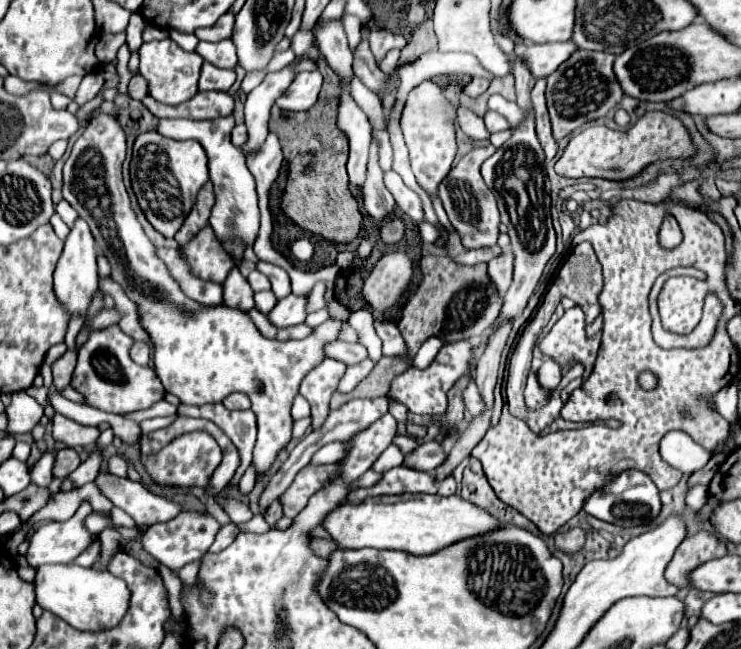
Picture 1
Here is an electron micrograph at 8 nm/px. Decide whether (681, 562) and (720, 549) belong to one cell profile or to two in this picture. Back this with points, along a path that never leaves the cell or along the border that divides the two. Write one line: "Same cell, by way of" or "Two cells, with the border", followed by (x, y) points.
Same cell, by way of (688, 555)

